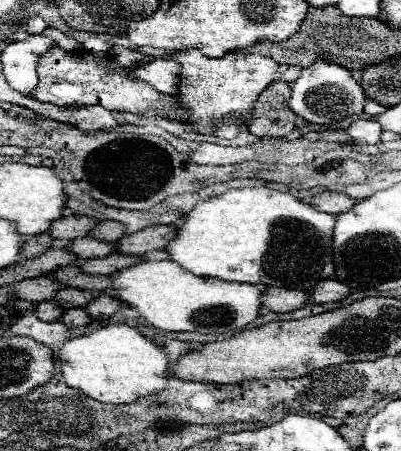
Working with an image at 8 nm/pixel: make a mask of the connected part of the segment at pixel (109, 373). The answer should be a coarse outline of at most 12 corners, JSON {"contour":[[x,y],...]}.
{"contour":[[127,325],[67,339],[63,381],[111,405],[165,389],[163,349]]}

